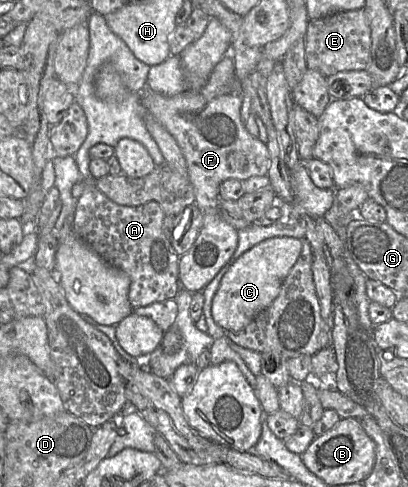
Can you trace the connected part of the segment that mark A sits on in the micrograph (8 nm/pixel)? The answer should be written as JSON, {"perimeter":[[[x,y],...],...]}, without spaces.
{"perimeter":[[[94,183],[86,187],[77,200],[73,215],[74,233],[110,265],[126,272],[130,277],[128,299],[133,308],[173,299],[178,293],[179,258],[172,243],[163,233],[164,212],[161,206],[150,201],[139,206],[124,206],[109,199]]]}

